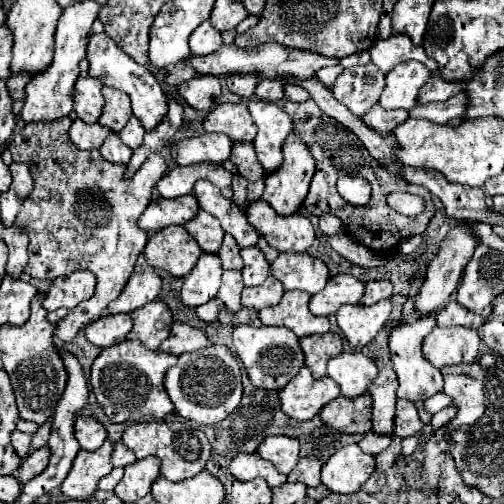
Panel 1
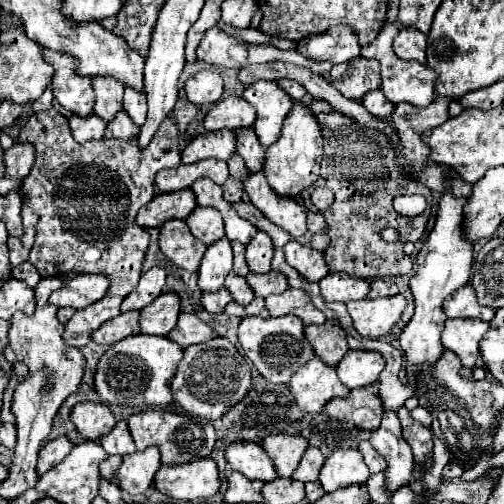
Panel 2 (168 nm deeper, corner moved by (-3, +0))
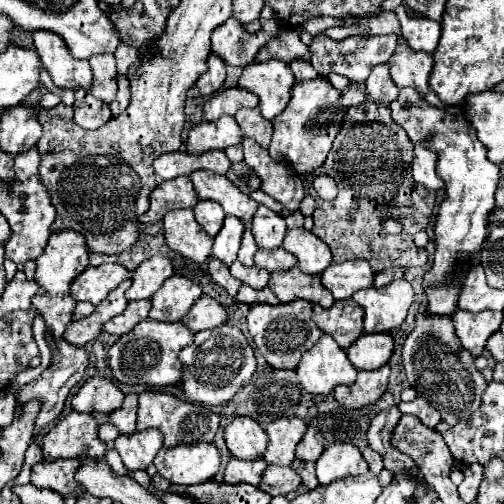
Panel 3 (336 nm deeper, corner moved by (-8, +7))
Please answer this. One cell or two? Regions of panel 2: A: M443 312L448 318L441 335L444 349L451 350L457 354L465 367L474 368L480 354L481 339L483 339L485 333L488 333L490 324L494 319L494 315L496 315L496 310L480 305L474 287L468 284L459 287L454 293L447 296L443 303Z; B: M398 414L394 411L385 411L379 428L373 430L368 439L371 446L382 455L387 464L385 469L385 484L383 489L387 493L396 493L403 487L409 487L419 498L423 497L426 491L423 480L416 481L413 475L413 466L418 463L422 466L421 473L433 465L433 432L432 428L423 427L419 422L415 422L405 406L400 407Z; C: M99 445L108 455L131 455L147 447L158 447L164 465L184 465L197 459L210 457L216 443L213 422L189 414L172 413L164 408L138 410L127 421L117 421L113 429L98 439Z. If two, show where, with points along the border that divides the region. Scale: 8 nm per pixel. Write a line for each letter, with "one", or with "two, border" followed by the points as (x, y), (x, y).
A: two, border (448, 318), (480, 318), (490, 323)
B: two, border (398, 414), (397, 418), (402, 437), (409, 445), (415, 462)
C: two, border (126, 421), (127, 428), (138, 449)

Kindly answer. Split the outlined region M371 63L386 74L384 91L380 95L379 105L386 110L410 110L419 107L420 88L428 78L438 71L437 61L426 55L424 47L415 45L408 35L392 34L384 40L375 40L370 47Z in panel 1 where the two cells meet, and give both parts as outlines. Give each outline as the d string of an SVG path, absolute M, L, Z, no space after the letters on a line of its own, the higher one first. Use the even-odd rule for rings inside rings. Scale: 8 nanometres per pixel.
M394 33L387 39L375 40L370 47L369 54L371 63L374 63L385 74L394 69L396 65L408 60L424 64L431 73L438 71L437 61L426 55L424 47L412 43L408 35Z
M408 60L396 65L386 74L379 105L386 110L410 110L419 107L420 88L433 75L424 64Z

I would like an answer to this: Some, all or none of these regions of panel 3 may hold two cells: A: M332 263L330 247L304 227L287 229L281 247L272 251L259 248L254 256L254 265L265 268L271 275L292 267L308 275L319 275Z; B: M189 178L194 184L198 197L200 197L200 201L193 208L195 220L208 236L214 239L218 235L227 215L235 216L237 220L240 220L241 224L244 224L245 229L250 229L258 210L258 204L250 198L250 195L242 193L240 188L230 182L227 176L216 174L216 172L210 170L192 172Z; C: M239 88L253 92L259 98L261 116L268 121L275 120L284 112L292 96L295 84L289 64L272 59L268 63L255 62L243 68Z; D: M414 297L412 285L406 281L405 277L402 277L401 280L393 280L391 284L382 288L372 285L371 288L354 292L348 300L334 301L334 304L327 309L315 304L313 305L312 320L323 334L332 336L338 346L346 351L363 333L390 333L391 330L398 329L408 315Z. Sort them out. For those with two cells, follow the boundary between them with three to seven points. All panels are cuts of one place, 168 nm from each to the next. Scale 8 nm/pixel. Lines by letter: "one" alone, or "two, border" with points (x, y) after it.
A: two, border (281, 248), (296, 258), (297, 266)
B: two, border (200, 200), (209, 198), (215, 200), (227, 214)
C: one
D: two, border (352, 297), (362, 308), (363, 332)

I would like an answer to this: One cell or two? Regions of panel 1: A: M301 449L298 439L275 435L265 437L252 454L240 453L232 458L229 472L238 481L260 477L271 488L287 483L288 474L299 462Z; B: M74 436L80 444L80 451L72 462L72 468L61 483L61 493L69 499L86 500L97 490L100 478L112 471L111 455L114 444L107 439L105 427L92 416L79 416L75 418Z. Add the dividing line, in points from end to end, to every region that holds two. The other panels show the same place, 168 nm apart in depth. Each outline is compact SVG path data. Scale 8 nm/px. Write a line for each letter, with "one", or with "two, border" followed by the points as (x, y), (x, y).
A: two, border (257, 452), (261, 458), (267, 460), (286, 476)
B: two, border (106, 438), (94, 450), (80, 448)

